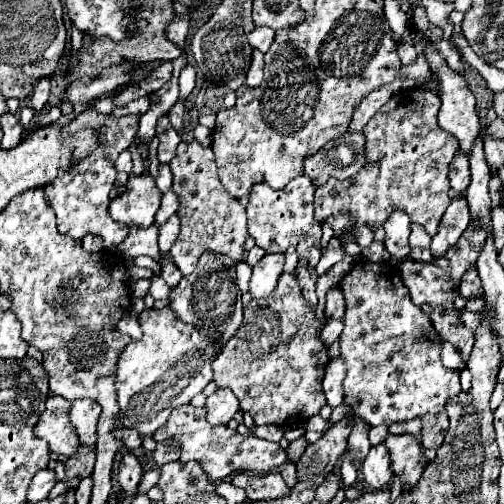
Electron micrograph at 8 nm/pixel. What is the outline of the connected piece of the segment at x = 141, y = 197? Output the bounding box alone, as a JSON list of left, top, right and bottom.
[111,172,161,228]

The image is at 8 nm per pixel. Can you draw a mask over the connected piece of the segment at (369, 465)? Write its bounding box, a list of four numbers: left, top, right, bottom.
[361,444,393,490]

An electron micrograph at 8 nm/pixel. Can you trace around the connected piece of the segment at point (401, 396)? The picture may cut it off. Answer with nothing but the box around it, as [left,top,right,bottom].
[337,262,459,450]

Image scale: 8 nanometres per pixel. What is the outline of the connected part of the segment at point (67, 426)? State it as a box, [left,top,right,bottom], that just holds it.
[35,396,79,458]

